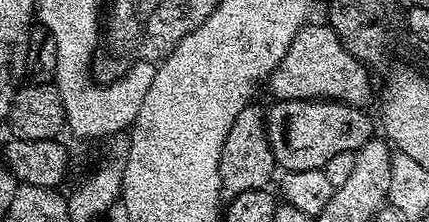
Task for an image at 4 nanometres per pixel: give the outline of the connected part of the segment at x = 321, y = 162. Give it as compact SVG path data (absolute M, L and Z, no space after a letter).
M275 100L271 109L265 110L266 134L272 147L275 166L279 170L312 171L325 169L328 159L341 153L358 152L364 143L374 136L370 117L357 105L345 105L342 101L280 101Z

